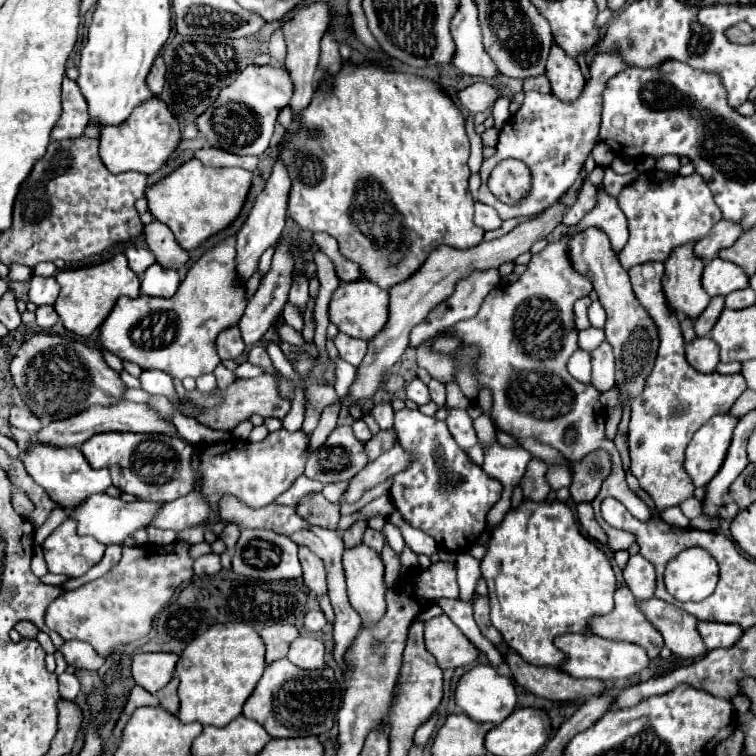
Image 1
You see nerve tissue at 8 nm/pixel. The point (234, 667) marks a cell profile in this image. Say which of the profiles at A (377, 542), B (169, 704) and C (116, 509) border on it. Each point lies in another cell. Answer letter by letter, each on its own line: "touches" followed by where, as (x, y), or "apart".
A: apart
B: touches (177, 693)
C: apart

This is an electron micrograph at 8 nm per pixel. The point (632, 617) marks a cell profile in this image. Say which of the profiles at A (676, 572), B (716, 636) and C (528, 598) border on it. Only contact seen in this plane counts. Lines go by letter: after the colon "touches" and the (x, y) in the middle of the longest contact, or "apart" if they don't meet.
A: apart
B: apart
C: touches (606, 613)

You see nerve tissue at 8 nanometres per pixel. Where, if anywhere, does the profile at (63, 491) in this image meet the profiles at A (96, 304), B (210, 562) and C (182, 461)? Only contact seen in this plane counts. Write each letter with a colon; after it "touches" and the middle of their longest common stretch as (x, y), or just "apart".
A: apart
B: apart
C: touches (94, 467)

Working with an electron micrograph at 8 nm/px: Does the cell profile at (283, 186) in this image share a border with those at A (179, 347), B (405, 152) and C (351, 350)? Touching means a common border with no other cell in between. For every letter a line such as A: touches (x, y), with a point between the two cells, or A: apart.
A: touches (236, 263)
B: touches (291, 184)
C: apart

